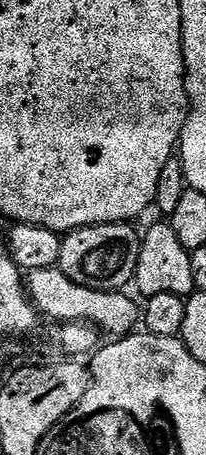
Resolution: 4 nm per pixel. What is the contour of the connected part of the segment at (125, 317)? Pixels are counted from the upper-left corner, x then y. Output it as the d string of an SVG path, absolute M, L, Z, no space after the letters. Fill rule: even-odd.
M59 265L46 269L34 269L27 272L26 286L28 298L41 316L56 319L62 323L90 323L108 337L123 337L133 334L142 319L142 311L130 296L123 290L103 291L90 289L86 285L78 285L78 281L70 281L66 273L62 273ZM108 334L108 335L107 335Z

